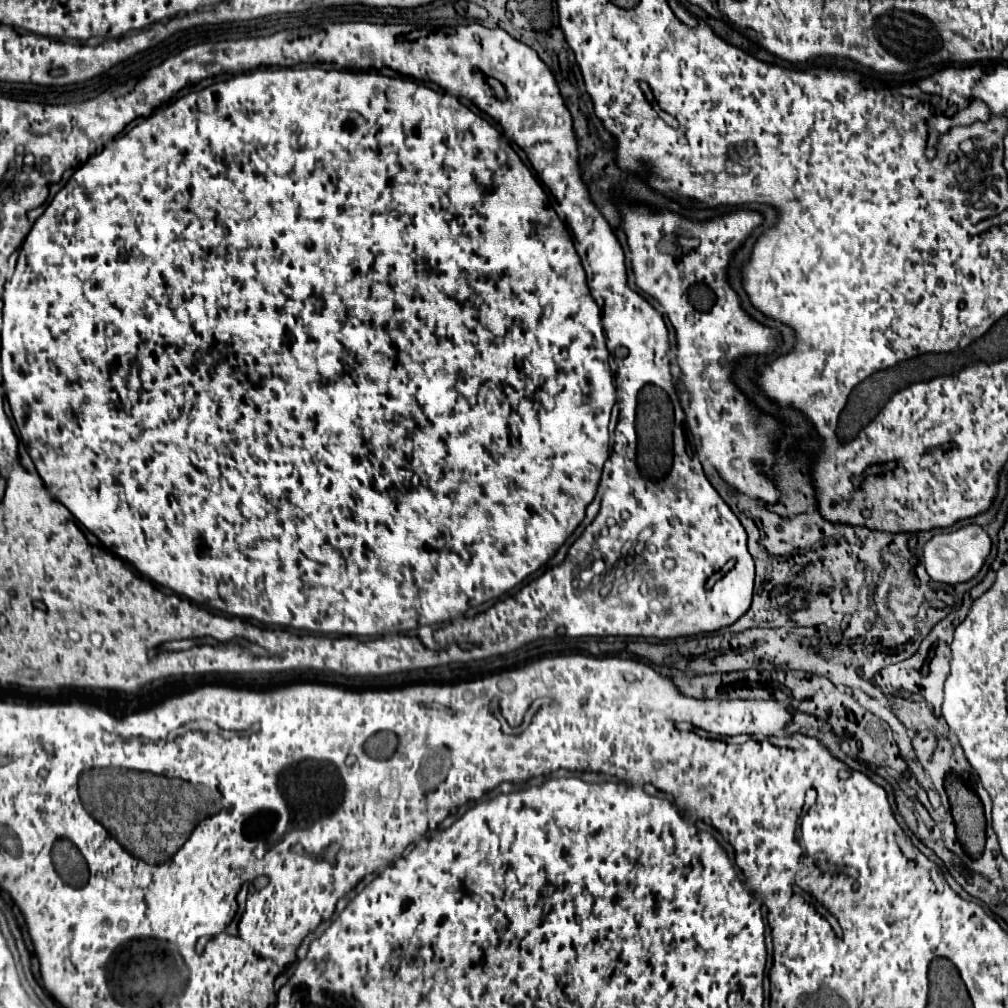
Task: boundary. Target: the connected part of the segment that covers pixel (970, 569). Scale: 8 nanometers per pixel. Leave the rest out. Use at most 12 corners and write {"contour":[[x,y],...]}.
{"contour":[[979,524],[935,534],[927,574],[943,584],[973,578],[991,550]]}

